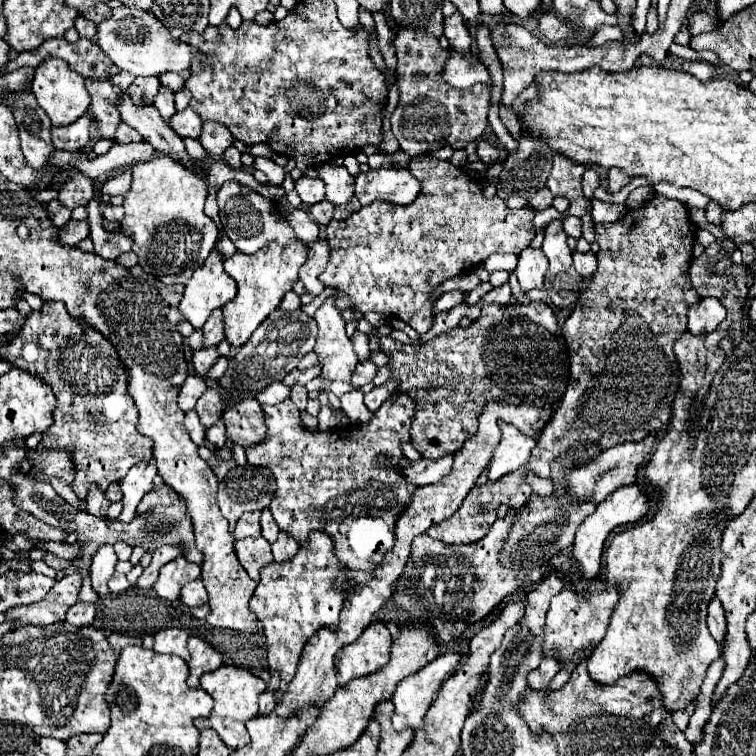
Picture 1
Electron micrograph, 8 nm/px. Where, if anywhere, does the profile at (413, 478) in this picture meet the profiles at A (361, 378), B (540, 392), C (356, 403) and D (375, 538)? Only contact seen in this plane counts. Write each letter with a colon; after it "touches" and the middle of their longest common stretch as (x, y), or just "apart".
A: apart
B: touches (438, 458)
C: apart
D: touches (394, 467)

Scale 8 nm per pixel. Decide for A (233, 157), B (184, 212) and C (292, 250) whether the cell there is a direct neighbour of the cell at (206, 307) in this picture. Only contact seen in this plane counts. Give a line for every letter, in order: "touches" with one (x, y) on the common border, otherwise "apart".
A: apart
B: touches (199, 267)
C: touches (232, 279)

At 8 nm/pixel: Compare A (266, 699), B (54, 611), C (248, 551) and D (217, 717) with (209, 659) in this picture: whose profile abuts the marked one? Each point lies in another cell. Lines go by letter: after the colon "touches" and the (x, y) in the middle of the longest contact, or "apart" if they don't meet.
A: apart
B: apart
C: apart
D: touches (208, 671)

